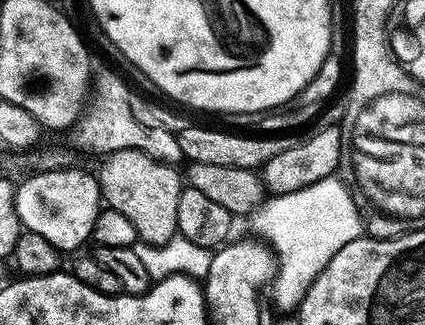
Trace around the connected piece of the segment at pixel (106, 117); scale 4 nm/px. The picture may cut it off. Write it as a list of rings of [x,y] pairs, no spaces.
[[[105,70],[91,82],[91,99],[72,131],[76,149],[81,152],[90,150],[93,154],[108,156],[120,150],[138,150],[168,166],[180,167],[183,159],[177,134],[162,128],[151,128],[141,122],[130,107],[130,97],[134,91],[130,83],[120,73],[112,74]]]

